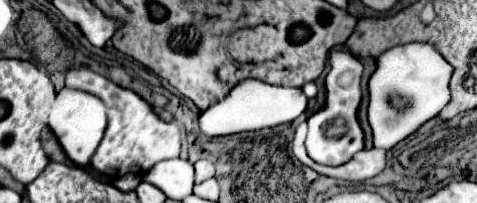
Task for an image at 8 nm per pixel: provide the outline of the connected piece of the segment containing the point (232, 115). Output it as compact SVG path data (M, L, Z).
M245 79L229 91L221 103L215 103L215 107L209 107L199 115L199 125L201 131L207 137L225 137L225 135L235 135L243 131L259 131L265 127L275 127L281 123L291 123L295 121L307 107L307 97L301 89L293 87L277 87L269 85L257 79Z

